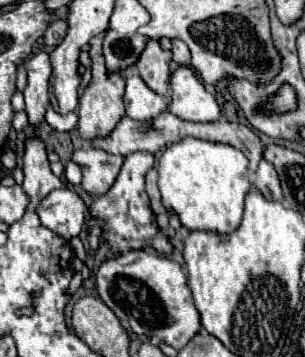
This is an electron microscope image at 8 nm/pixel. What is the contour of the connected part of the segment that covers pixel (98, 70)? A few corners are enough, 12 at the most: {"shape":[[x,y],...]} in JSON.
{"shape":[[101,38],[89,40],[91,84],[79,98],[79,134],[105,138],[125,116],[125,80],[107,76]]}

